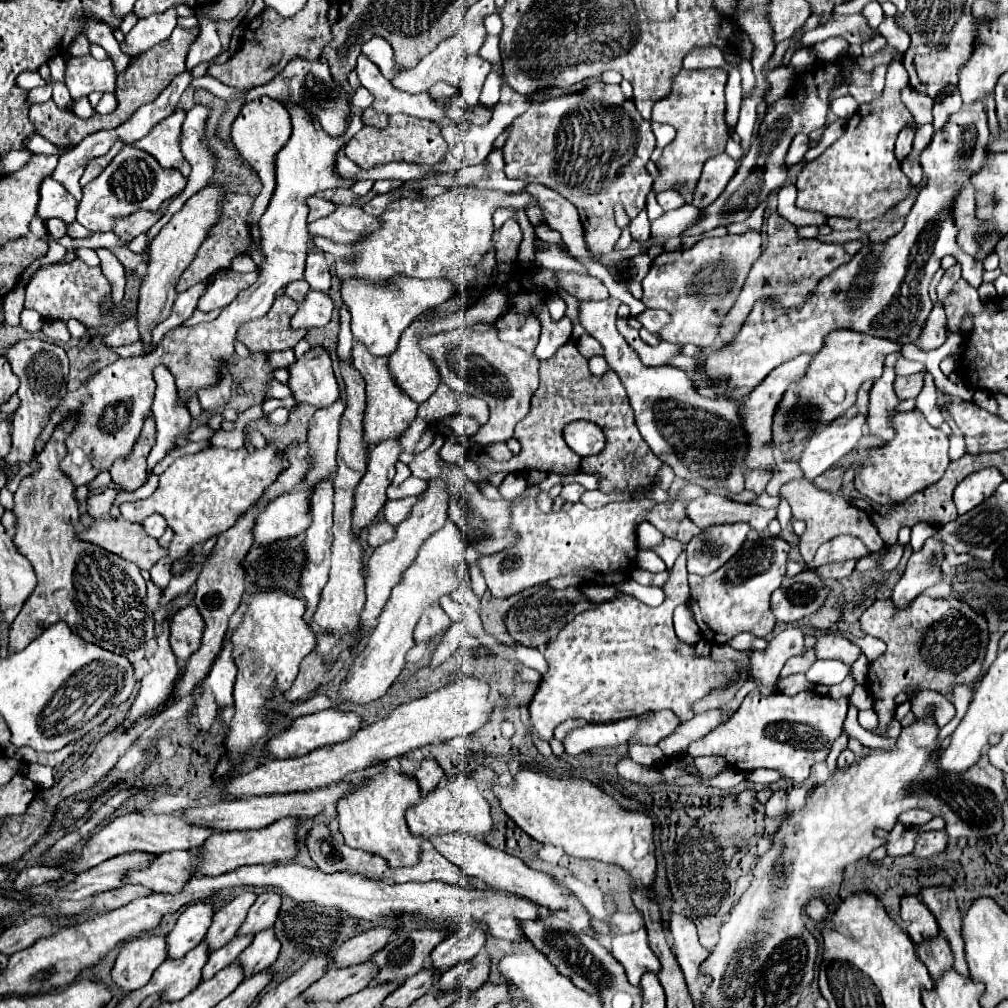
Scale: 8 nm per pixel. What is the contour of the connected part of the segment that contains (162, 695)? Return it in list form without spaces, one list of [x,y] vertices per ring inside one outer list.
[[[163,623],[163,631],[157,637],[157,651],[149,657],[149,665],[151,671],[141,679],[141,689],[127,713],[127,723],[133,723],[133,719],[145,711],[161,709],[171,697],[173,683],[181,677],[177,657],[169,645],[169,623]]]

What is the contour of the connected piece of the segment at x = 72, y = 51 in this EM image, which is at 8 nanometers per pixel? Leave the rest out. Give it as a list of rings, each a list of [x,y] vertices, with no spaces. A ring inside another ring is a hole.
[[[79,35],[69,47],[69,54],[73,57],[87,55],[90,46],[91,42],[85,36]]]

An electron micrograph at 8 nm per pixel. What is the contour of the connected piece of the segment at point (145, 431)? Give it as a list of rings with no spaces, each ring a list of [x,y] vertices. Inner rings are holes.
[[[149,415],[145,421],[143,421],[143,429],[141,429],[141,435],[137,437],[133,449],[131,449],[131,455],[125,457],[125,459],[115,459],[113,467],[109,469],[113,481],[117,485],[121,485],[125,491],[135,491],[143,485],[145,481],[145,459],[149,455],[149,451],[153,449],[155,445],[155,421],[153,417]]]

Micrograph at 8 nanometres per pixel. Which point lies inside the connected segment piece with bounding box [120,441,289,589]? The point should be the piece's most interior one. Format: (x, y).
(226, 484)

